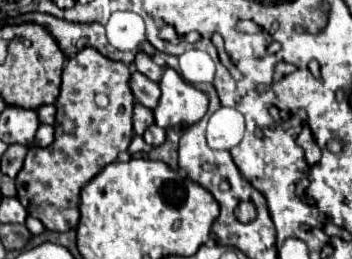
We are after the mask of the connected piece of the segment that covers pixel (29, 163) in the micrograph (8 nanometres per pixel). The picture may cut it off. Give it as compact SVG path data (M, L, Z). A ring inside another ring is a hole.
M86 47L74 57L66 61L66 67L62 71L62 87L60 95L56 99L56 137L48 147L30 147L24 167L16 175L16 189L18 189L18 199L28 211L28 215L36 217L42 221L42 225L50 231L68 231L74 229L80 221L80 189L94 179L106 165L114 163L120 151L126 151L132 139L132 109L134 109L134 95L132 89L128 87L130 79L130 69L120 63L104 57L98 53L94 47ZM98 93L108 95L110 103L106 109L100 109L94 103L94 97Z

